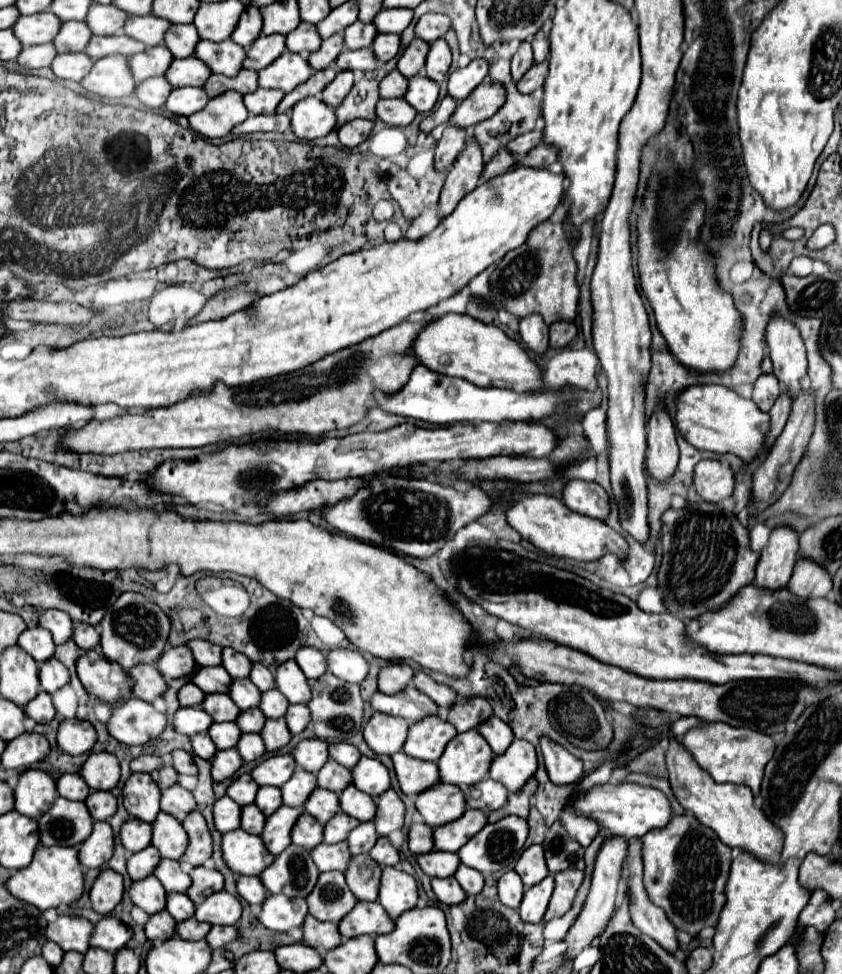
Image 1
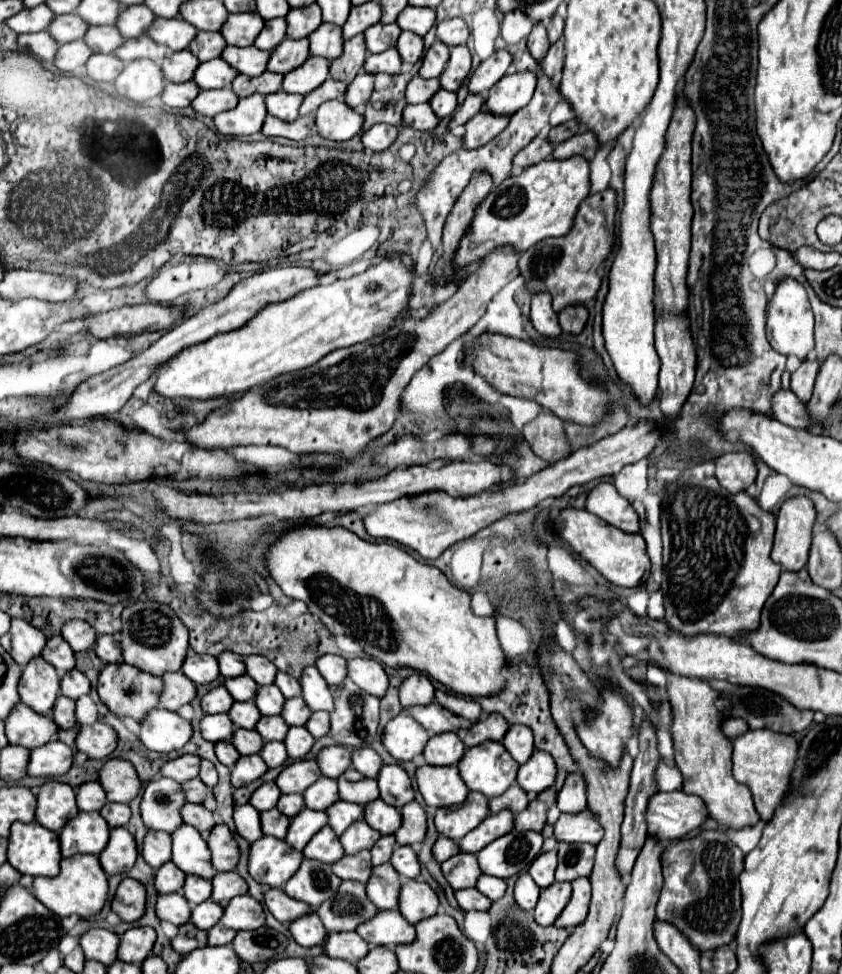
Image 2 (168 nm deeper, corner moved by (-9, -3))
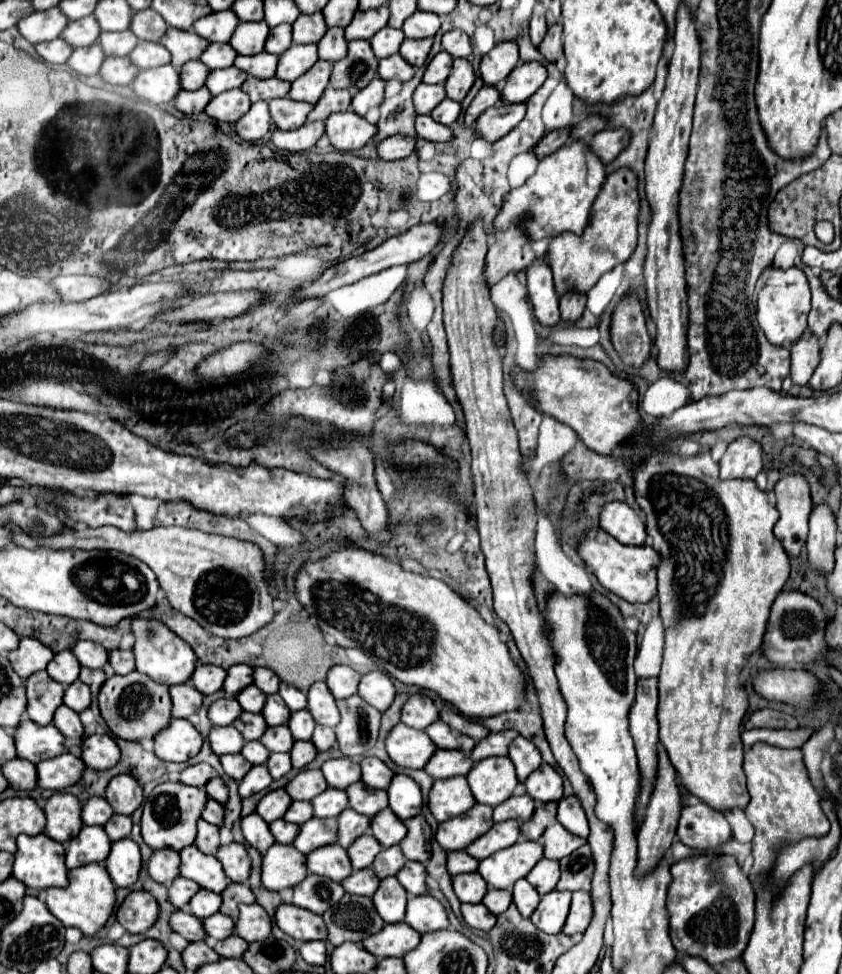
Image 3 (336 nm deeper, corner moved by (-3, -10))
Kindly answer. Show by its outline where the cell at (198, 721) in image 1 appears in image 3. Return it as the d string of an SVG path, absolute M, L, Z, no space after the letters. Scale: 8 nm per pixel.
M214 727L208 735L210 745L216 755L226 755L226 753L240 753L240 749L246 745L242 733L236 727Z

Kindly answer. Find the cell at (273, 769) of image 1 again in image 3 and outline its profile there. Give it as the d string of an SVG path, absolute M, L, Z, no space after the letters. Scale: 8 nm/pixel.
M300 771L288 785L286 791L290 793L292 799L300 799L300 801L312 801L312 797L320 795L324 789L328 787L328 783L324 781L322 771Z

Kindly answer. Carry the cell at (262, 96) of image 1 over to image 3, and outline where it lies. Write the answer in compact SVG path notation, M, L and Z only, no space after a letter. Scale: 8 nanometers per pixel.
M290 97L284 99L274 99L270 101L270 115L272 121L278 129L292 131L298 129L306 123L308 113L314 109L312 103L302 103L302 101L292 101Z

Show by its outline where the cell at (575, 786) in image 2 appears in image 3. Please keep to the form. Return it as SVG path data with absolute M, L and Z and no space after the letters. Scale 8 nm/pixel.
M564 797L558 803L558 821L576 837L588 839L588 819L576 797Z

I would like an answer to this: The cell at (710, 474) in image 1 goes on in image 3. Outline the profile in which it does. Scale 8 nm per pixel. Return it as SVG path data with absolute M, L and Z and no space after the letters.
M750 437L734 439L724 457L720 459L720 477L722 479L754 479L762 467L762 445Z

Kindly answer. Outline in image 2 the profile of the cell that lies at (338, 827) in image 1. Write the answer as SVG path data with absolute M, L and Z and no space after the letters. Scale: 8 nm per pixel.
M358 820L358 822L354 822L354 826L350 826L350 830L346 830L340 836L340 842L342 842L346 854L356 854L362 848L368 848L370 850L370 846L374 846L374 842L378 838L380 838L378 830L370 828L366 824L366 820Z

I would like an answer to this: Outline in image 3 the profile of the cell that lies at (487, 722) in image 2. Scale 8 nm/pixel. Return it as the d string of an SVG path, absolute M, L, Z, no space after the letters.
M500 731L500 733L490 733L486 739L476 743L472 749L472 759L474 763L486 759L486 757L496 757L496 755L508 755L508 745L518 737L520 733L516 731Z

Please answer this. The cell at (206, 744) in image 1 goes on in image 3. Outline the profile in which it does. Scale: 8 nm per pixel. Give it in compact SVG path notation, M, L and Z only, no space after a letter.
M240 753L222 755L222 757L220 757L220 761L222 761L224 771L226 771L232 779L236 779L236 781L242 781L242 779L244 779L244 775L254 767L250 761L244 761L244 757L242 757Z

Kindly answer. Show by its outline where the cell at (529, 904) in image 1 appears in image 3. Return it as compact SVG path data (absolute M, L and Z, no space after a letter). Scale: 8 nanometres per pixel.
M550 891L532 913L532 923L544 933L560 933L570 909L570 891Z

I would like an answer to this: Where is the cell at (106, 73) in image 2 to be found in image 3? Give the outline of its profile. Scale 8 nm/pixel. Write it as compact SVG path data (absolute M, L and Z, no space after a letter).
M108 57L100 69L100 75L106 83L112 85L130 85L138 69L132 65L130 57Z

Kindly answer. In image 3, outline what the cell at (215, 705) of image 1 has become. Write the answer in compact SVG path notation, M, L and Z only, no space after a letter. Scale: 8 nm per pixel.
M244 711L244 713L236 719L234 727L244 735L246 741L258 741L258 739L264 735L264 729L266 729L268 725L266 725L264 717L260 717L260 715L256 715L256 713L246 713L246 711Z

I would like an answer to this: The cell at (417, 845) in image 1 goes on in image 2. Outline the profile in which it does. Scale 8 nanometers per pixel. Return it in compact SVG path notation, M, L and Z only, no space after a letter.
M438 836L436 842L434 842L434 846L432 846L432 854L434 854L436 862L444 862L444 860L452 858L458 852L460 852L458 844L454 840L450 840L450 838L440 838Z

